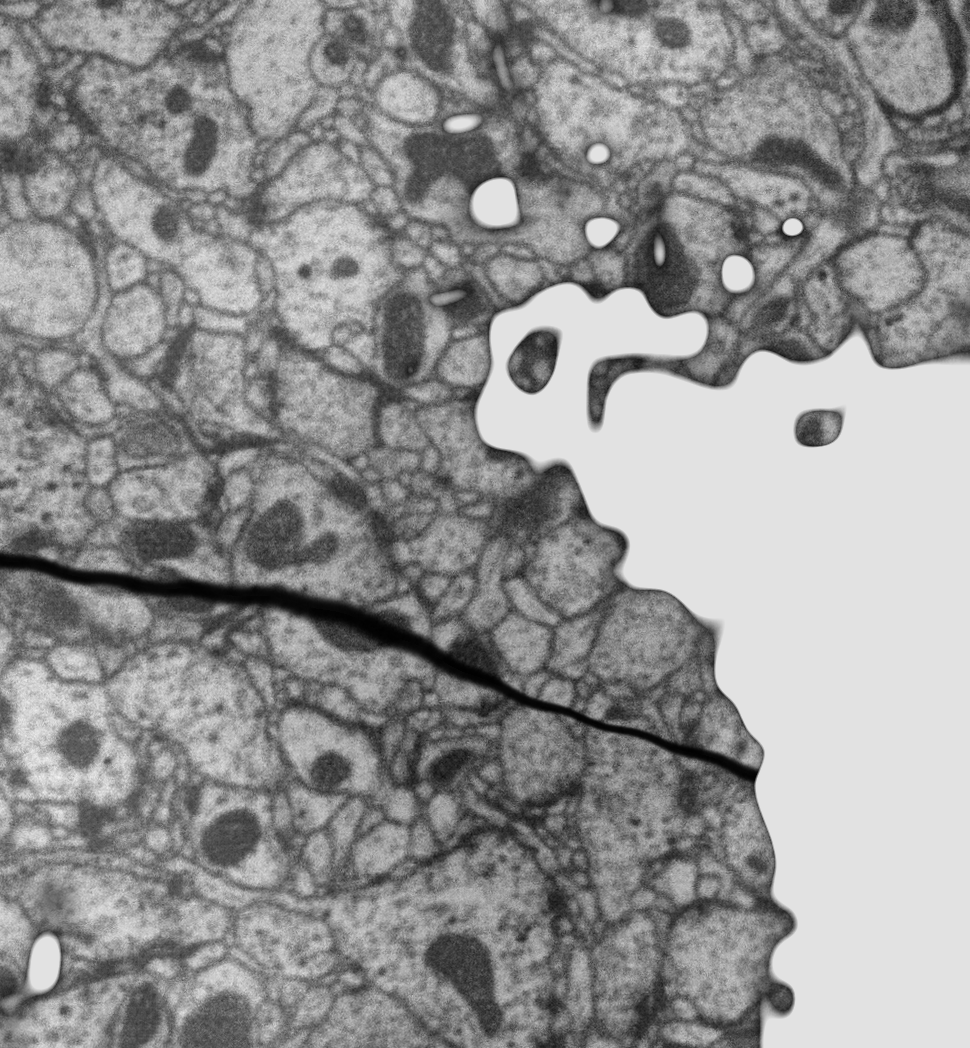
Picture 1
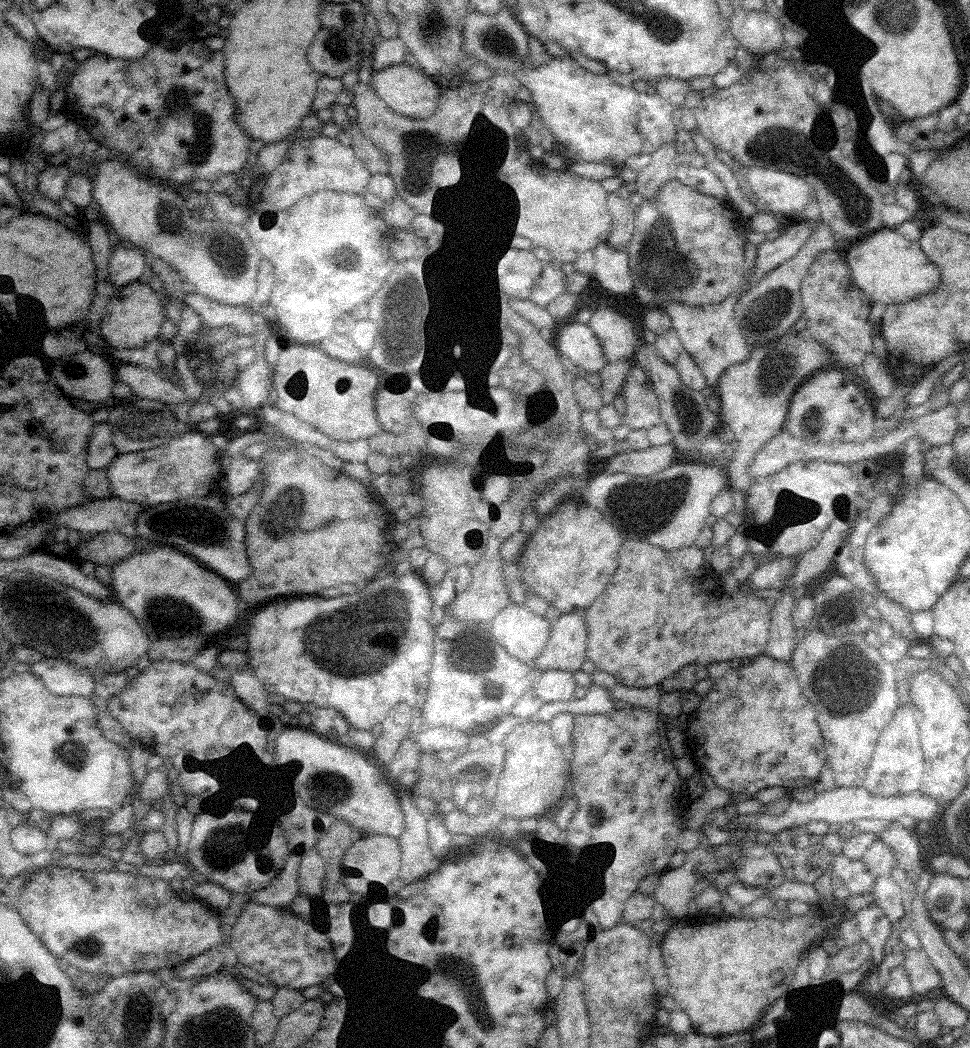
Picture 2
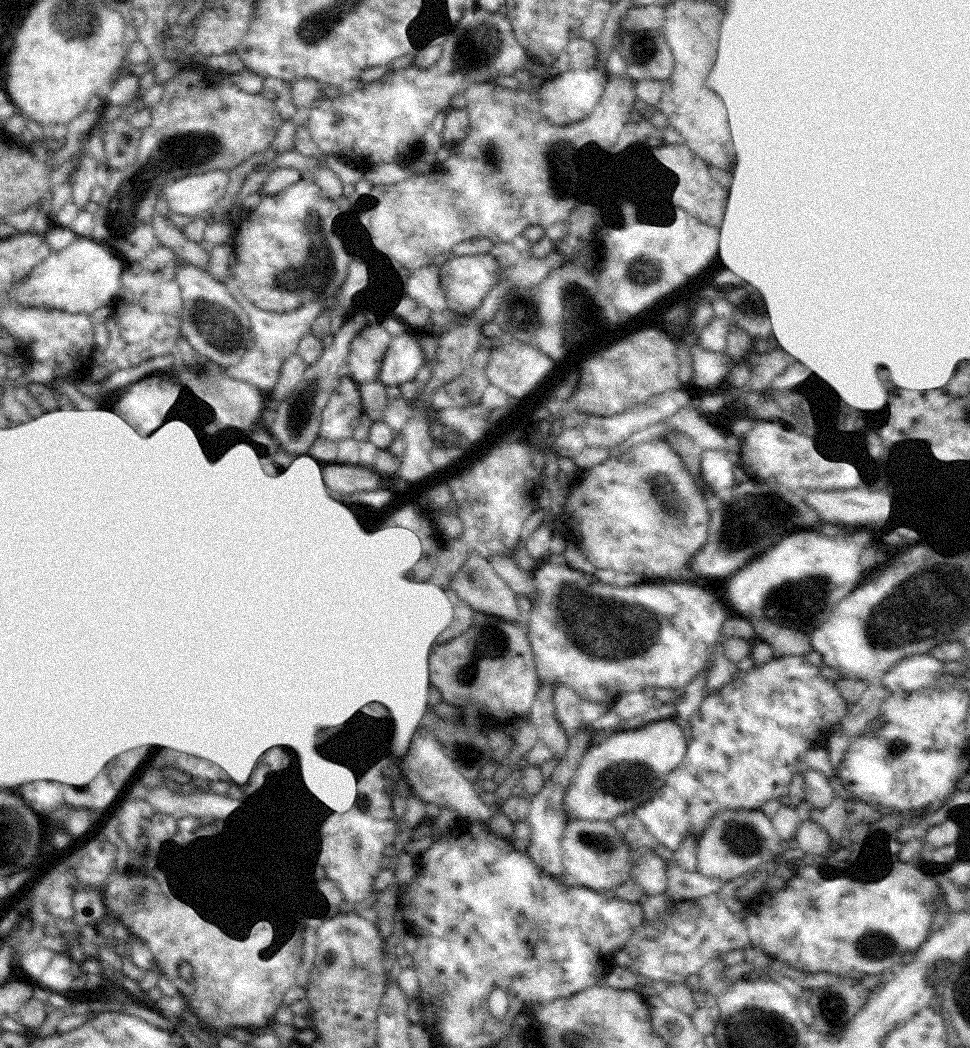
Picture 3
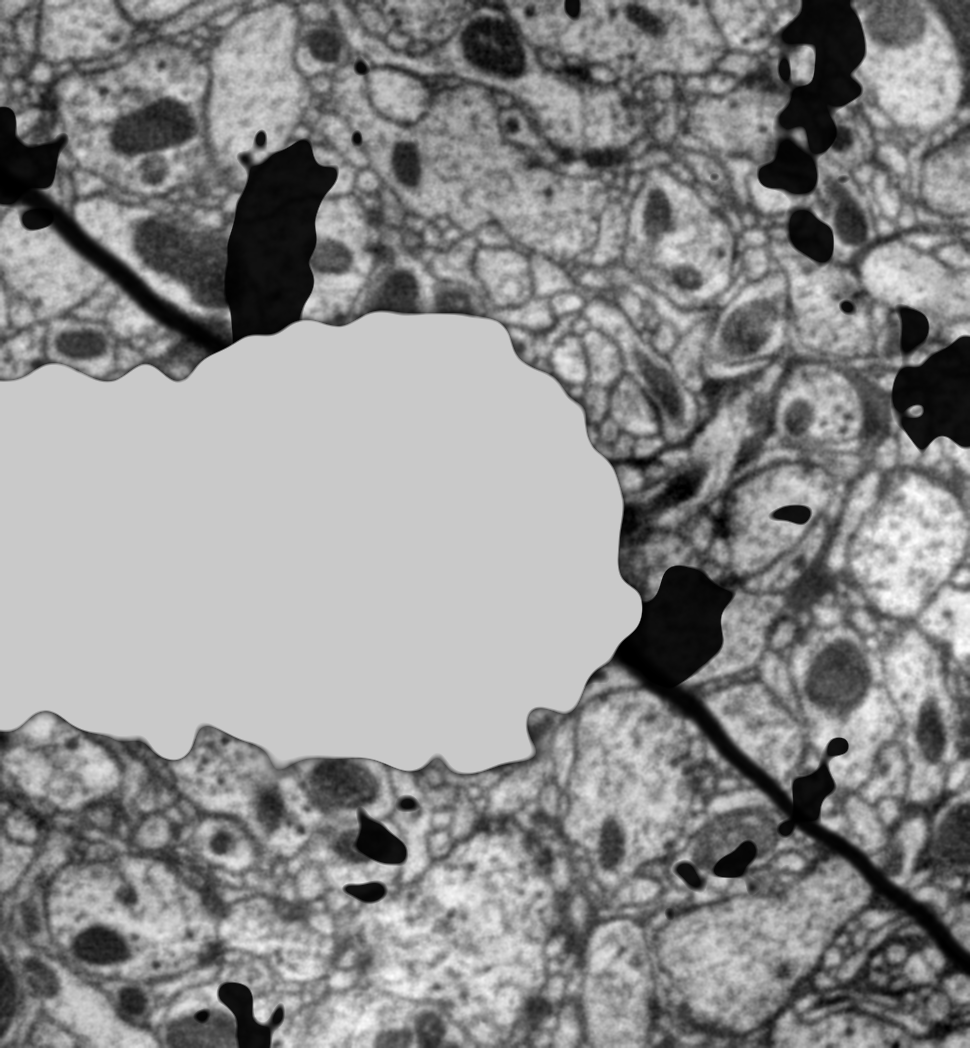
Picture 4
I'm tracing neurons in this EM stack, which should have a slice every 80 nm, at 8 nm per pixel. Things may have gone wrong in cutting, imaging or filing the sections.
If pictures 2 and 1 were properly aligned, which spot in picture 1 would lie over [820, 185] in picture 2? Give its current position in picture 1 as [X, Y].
[819, 188]

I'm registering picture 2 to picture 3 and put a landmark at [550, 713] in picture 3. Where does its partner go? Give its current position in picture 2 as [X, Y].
[409, 724]

